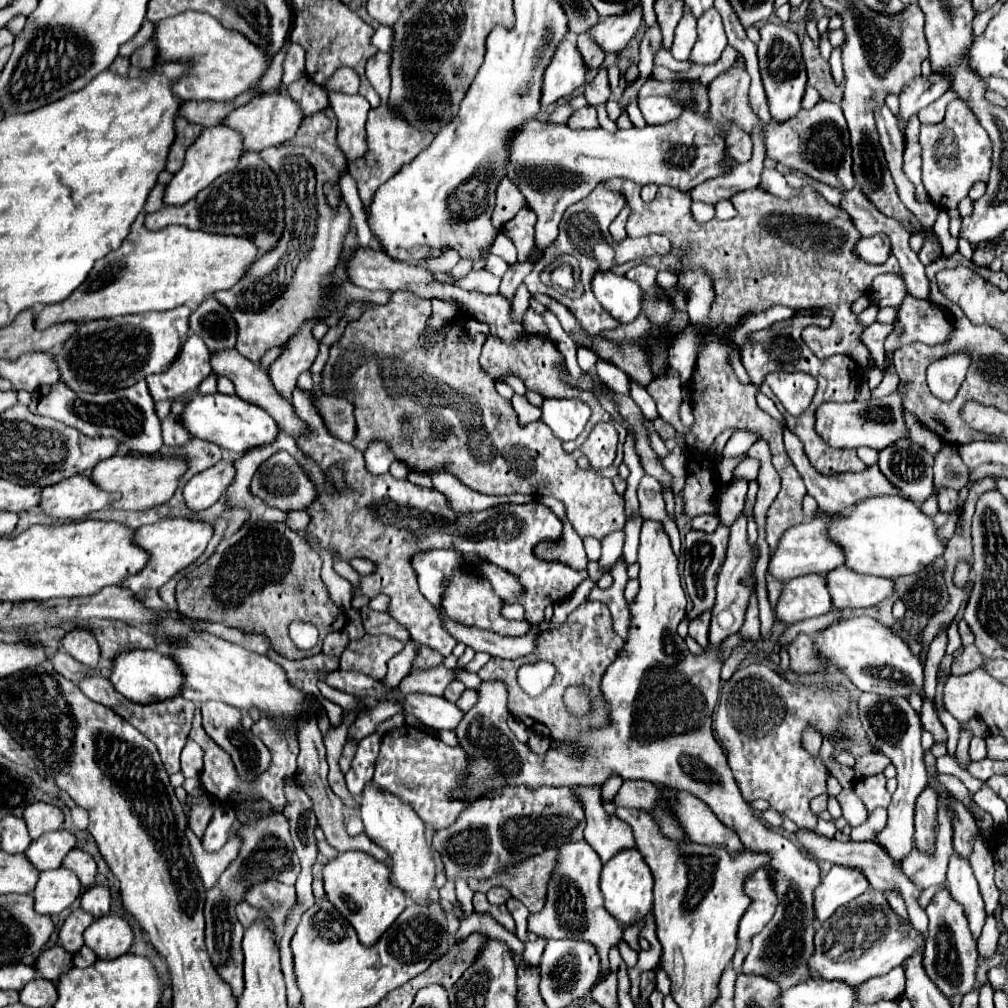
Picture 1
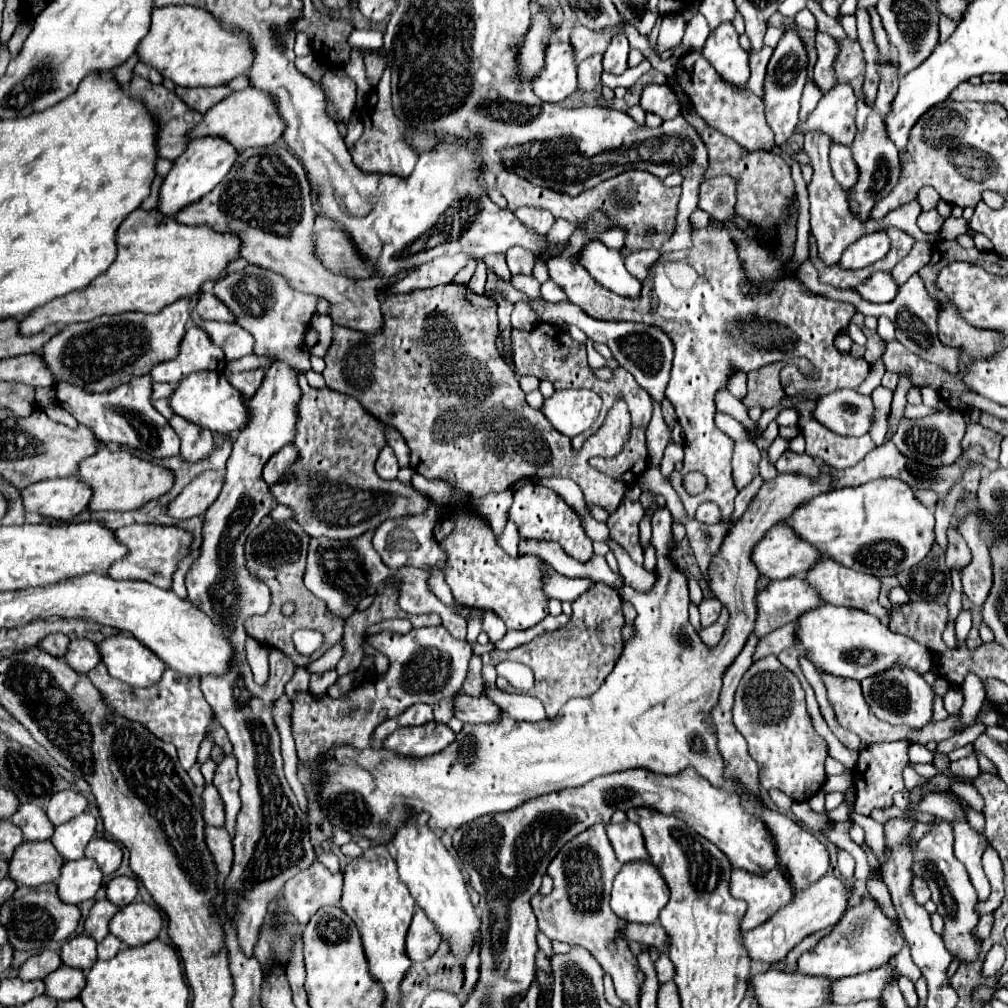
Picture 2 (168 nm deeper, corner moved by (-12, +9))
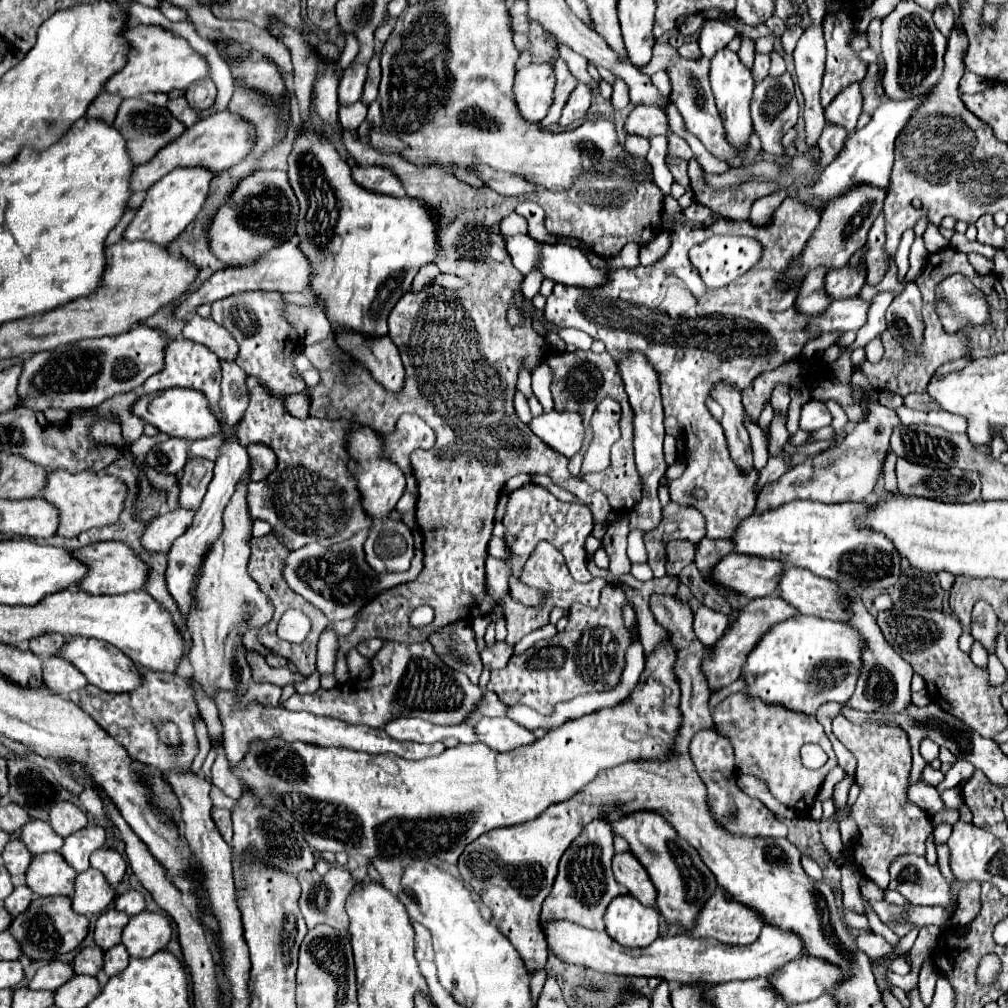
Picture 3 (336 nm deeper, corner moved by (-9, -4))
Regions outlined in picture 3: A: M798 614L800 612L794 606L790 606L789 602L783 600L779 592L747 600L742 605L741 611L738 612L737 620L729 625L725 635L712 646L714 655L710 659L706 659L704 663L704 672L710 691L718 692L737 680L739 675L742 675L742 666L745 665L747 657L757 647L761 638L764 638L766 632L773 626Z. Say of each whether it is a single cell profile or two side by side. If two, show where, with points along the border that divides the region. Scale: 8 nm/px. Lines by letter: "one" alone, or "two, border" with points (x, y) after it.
A: one

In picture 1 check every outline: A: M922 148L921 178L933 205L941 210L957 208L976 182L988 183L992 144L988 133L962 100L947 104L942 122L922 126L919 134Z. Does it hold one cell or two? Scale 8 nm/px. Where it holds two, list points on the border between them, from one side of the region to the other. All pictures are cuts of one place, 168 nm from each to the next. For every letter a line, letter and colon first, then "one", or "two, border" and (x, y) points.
A: one

